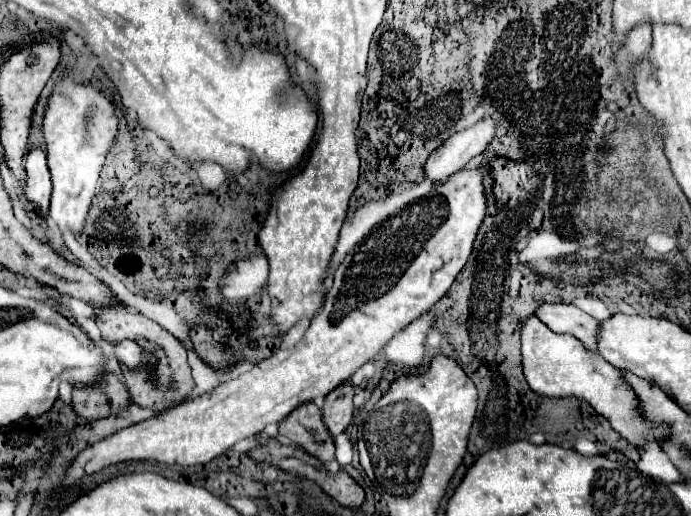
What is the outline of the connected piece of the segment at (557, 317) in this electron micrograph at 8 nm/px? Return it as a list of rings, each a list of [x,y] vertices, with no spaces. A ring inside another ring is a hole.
[[[543,303],[535,311],[535,317],[543,321],[553,333],[575,335],[589,351],[597,351],[599,321],[595,321],[585,311],[563,303]]]

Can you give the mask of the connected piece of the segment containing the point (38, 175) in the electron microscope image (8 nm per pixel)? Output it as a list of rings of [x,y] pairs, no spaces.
[[[31,147],[27,151],[25,171],[27,171],[27,183],[25,183],[27,201],[39,205],[41,213],[47,213],[51,197],[51,179],[49,179],[45,151],[41,147]]]

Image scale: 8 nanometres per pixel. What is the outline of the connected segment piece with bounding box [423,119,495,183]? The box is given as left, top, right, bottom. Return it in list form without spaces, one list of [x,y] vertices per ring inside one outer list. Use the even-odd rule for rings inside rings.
[[[481,119],[473,127],[449,137],[439,149],[435,149],[425,163],[425,179],[441,183],[453,173],[461,171],[465,163],[481,155],[495,135],[493,119]]]

